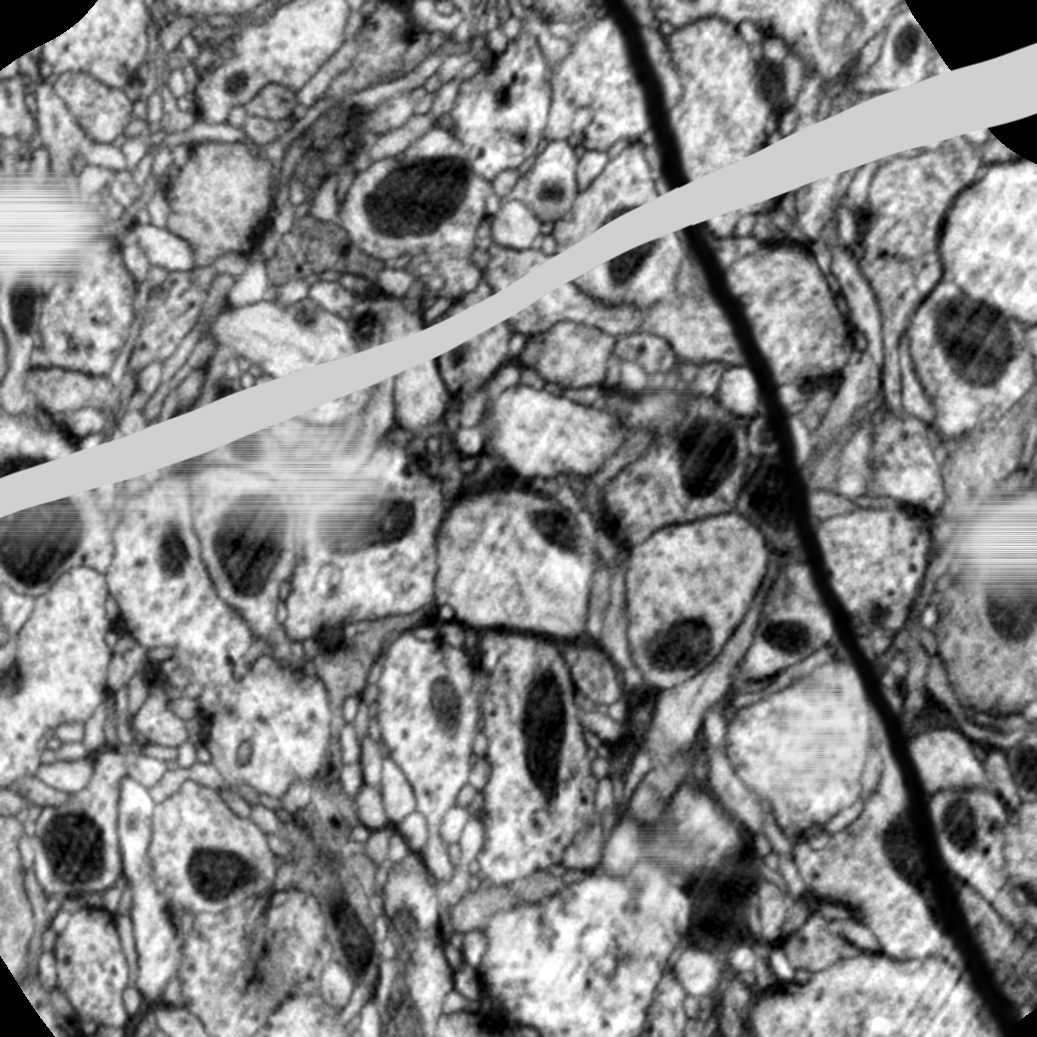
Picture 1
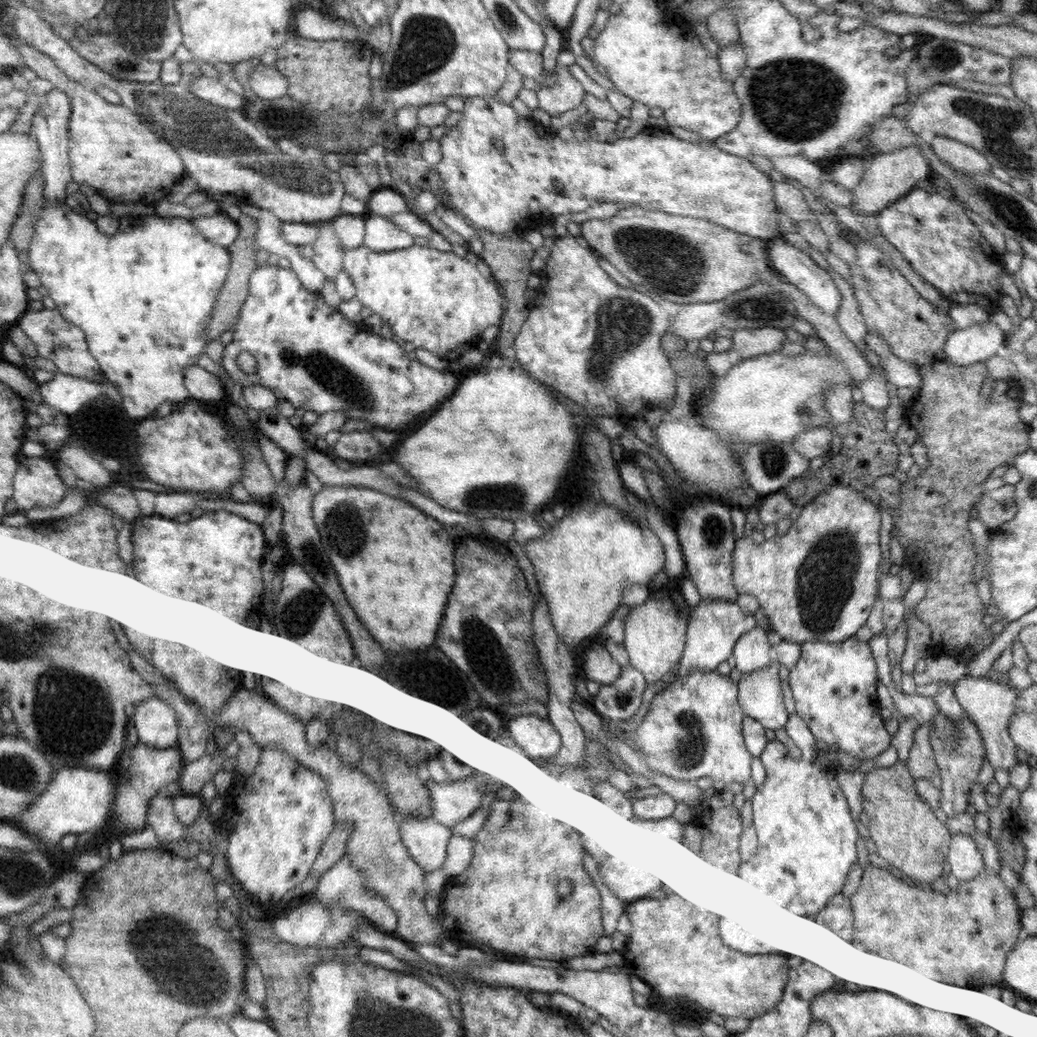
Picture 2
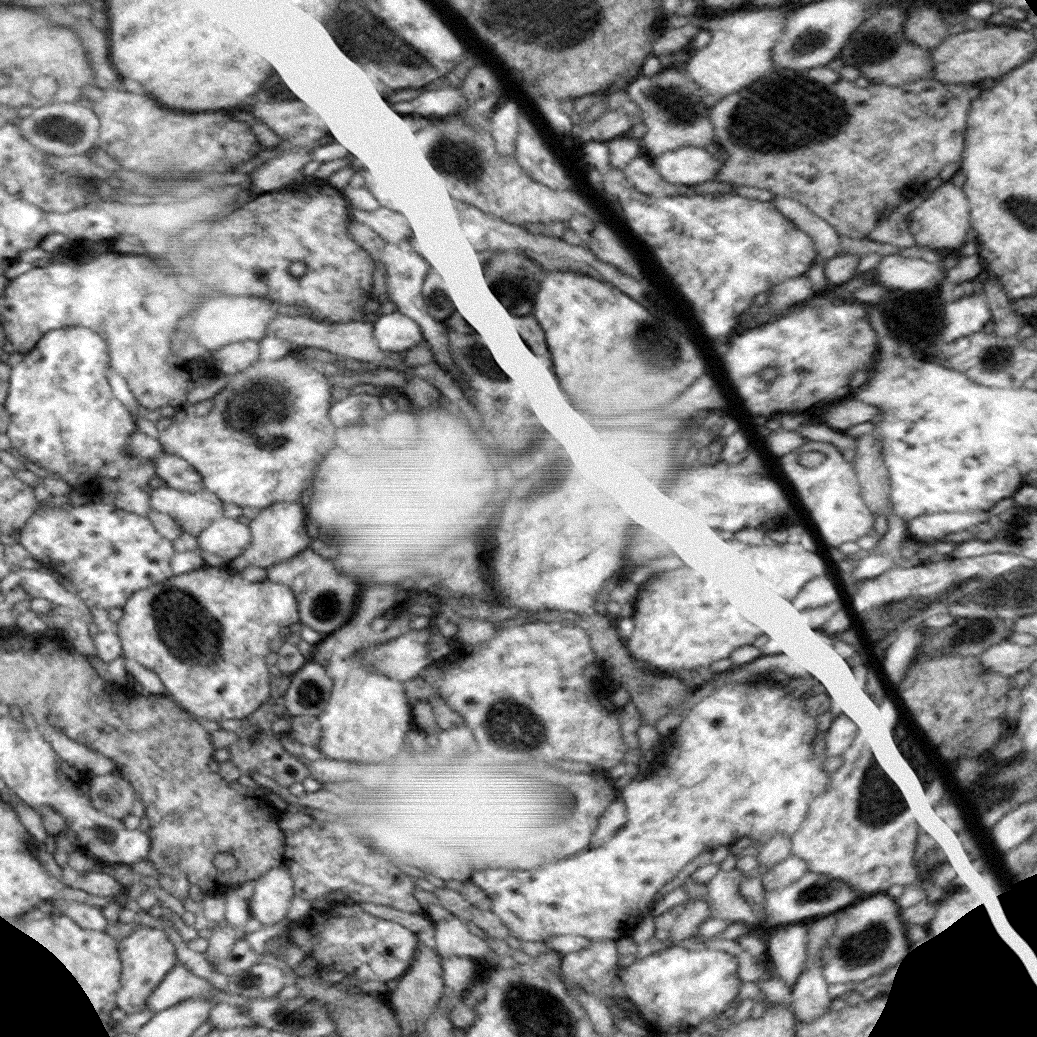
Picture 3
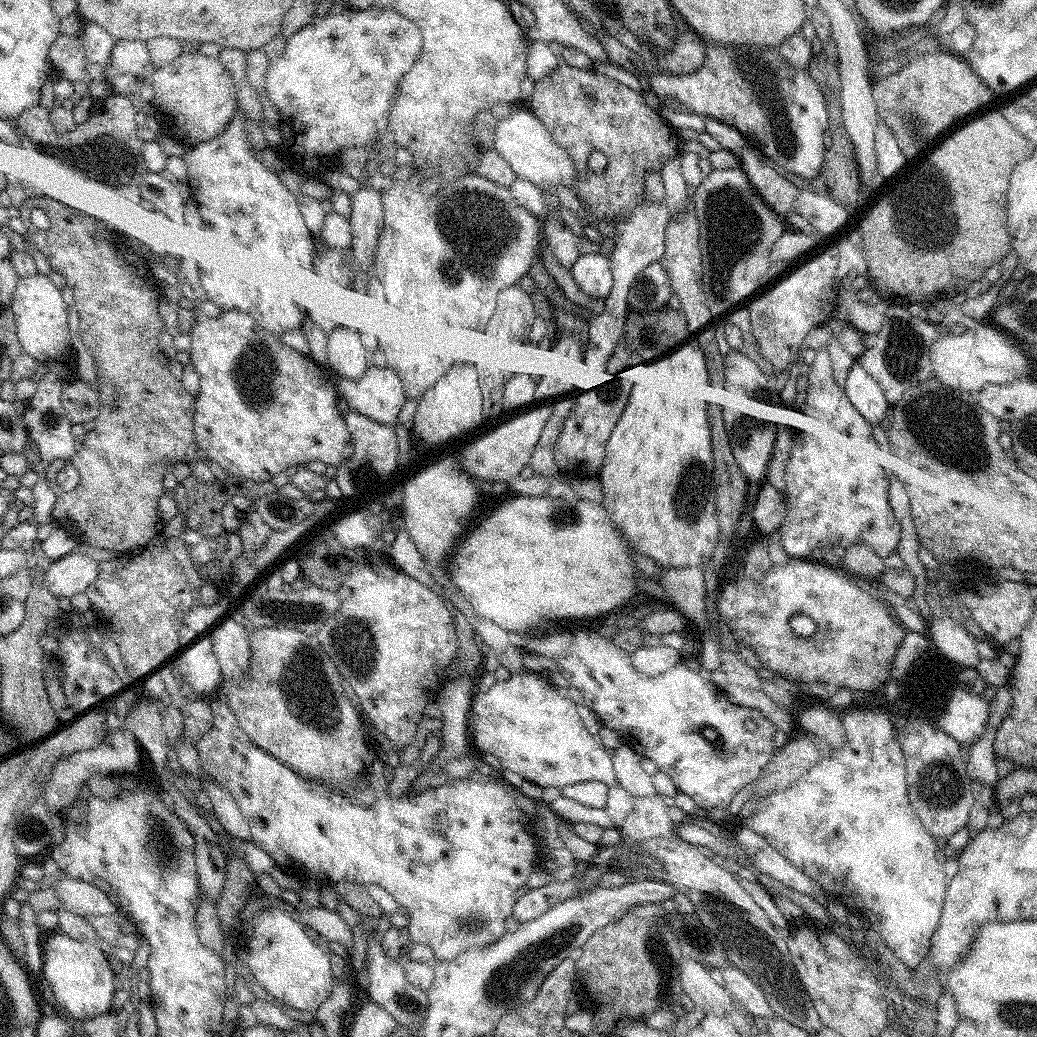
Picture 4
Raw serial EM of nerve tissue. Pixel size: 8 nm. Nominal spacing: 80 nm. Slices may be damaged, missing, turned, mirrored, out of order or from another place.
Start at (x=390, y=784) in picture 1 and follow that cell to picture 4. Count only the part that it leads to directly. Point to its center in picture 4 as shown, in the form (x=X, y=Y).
(x=590, y=793)

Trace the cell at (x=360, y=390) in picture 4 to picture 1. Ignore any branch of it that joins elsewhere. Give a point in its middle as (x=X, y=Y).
(x=766, y=325)

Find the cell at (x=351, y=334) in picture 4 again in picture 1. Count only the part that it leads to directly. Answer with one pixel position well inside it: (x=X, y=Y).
(x=514, y=225)

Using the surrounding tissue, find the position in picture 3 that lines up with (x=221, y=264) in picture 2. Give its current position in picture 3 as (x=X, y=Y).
(x=907, y=507)

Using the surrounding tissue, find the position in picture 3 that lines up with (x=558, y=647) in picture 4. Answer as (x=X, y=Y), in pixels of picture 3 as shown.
(x=646, y=542)

